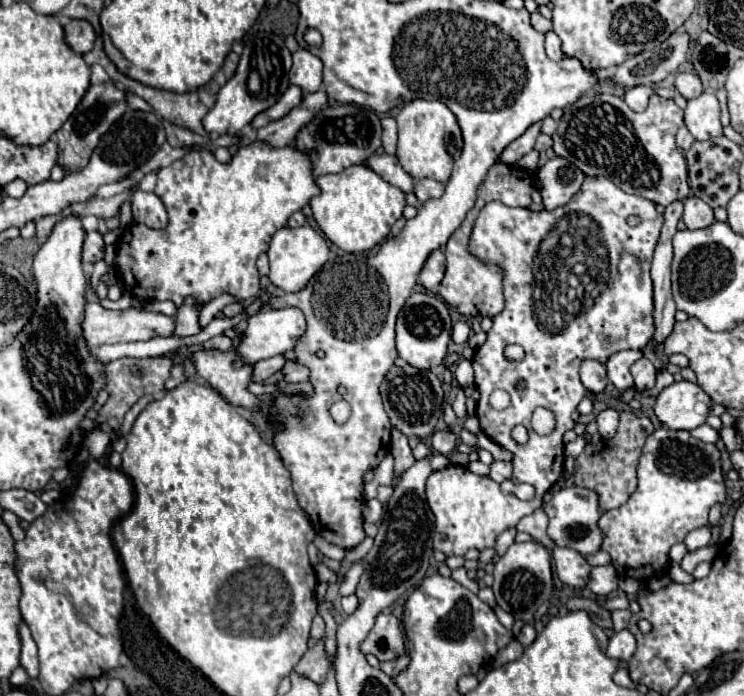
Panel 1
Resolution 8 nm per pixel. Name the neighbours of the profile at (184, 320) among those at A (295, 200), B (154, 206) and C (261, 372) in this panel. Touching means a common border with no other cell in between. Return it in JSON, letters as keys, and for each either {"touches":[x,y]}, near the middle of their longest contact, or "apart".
{"A":{"touches":[193,297]},"B":"apart","C":"apart"}

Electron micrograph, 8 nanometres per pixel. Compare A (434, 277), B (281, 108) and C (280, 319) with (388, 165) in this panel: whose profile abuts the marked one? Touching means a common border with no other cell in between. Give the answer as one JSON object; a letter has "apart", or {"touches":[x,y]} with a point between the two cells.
{"A":"apart","B":"apart","C":"apart"}

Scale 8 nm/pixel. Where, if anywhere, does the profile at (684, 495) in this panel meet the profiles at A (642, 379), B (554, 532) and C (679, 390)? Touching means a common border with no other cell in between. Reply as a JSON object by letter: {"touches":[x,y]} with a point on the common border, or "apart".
{"A":"apart","B":{"touches":[601,530]},"C":{"touches":[676,429]}}

